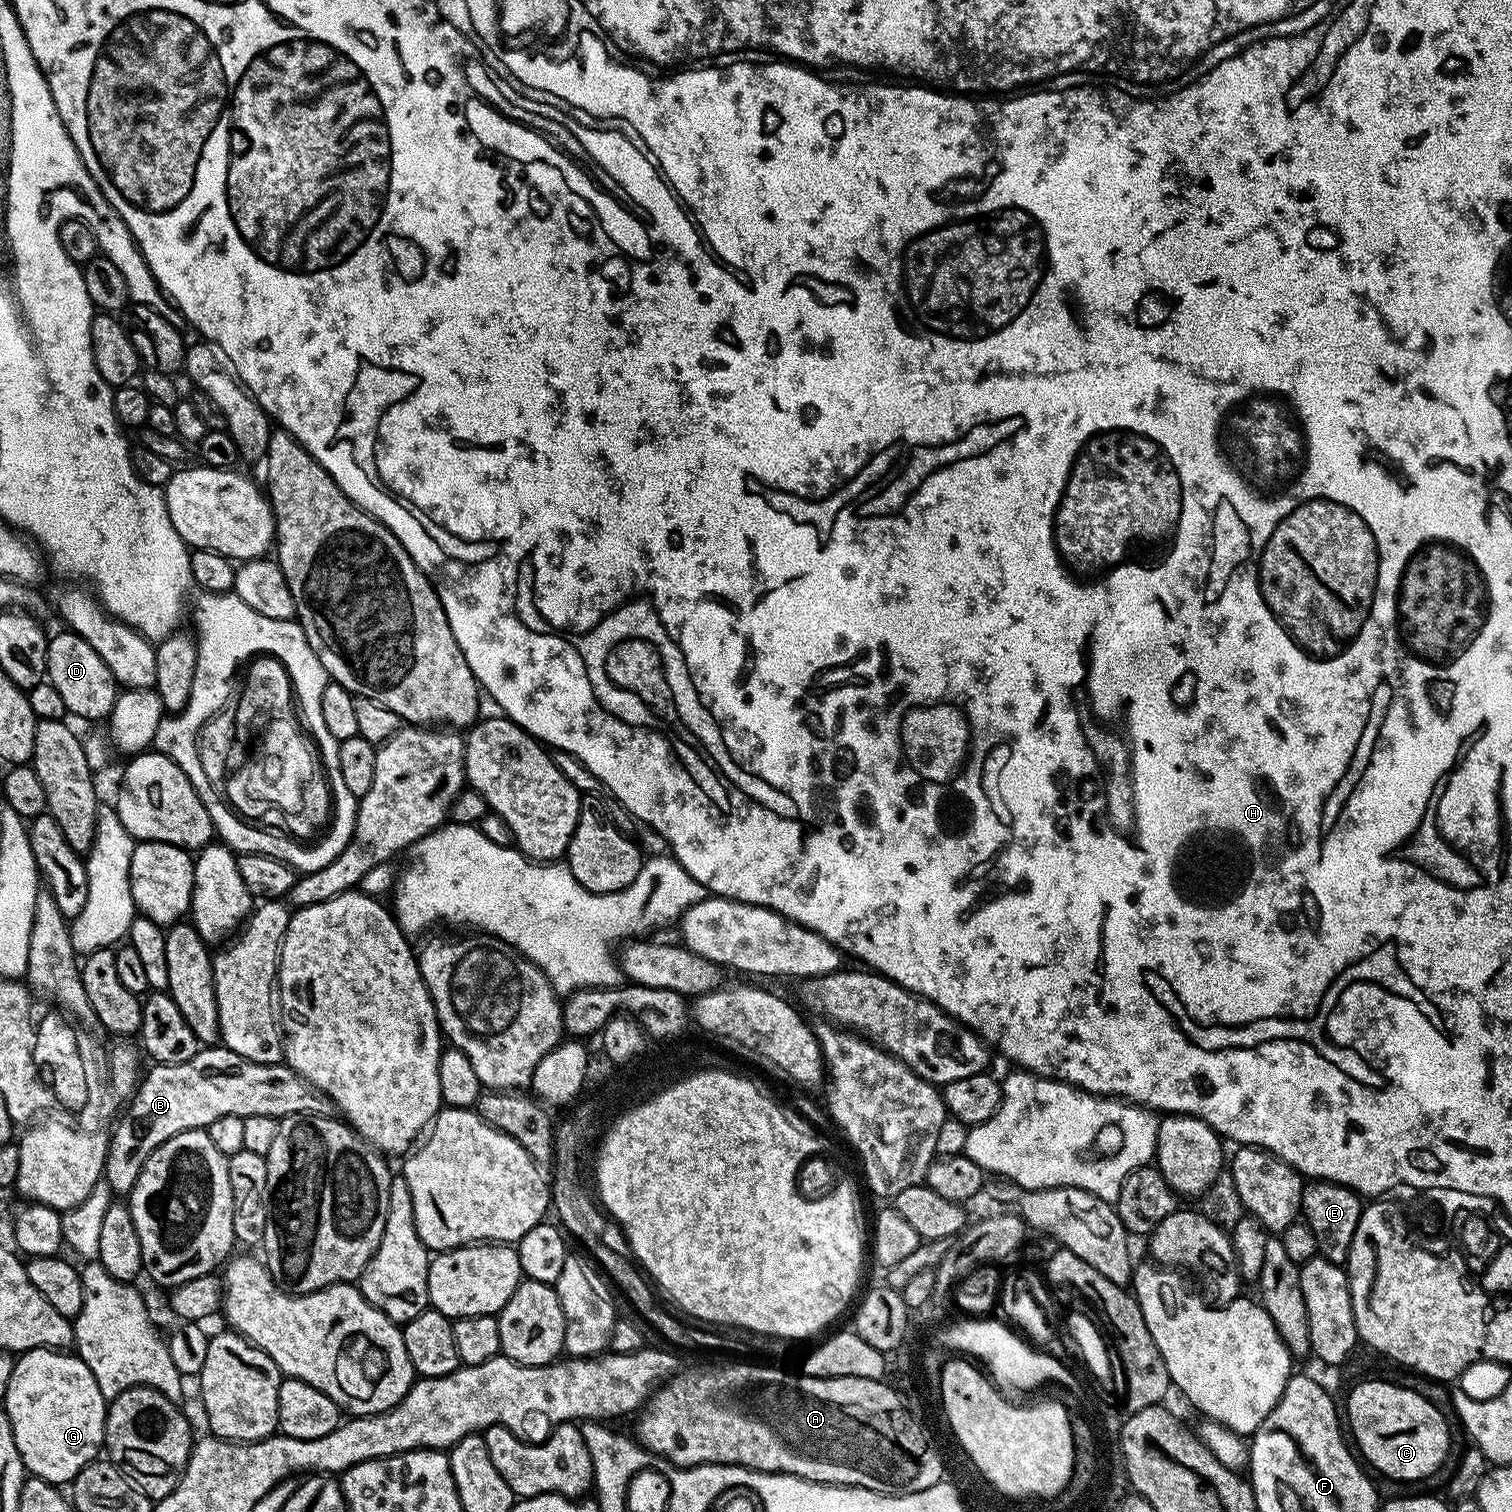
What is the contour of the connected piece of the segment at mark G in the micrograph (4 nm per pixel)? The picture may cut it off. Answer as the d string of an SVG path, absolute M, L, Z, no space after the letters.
M31 1348L17 1355L14 1374L10 1374L10 1386L2 1398L2 1411L12 1423L14 1442L25 1469L32 1476L57 1486L67 1485L78 1474L78 1470L97 1459L99 1452L96 1451L104 1448L104 1423L108 1413L108 1404L86 1362L76 1354L68 1354L64 1350Z

